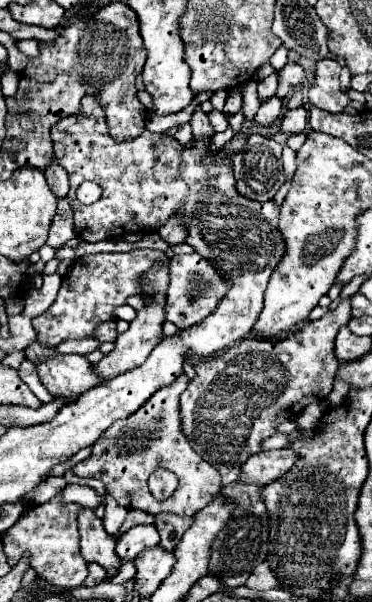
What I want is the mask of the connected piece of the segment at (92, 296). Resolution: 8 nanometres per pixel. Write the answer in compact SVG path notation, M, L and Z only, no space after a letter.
M138 249L132 253L96 253L96 255L84 255L74 261L74 267L62 277L62 287L52 303L52 307L44 313L32 319L32 325L38 333L38 343L46 347L56 347L66 339L86 339L94 335L94 329L102 321L110 321L112 311L118 305L126 303L126 297L130 295L142 295L138 277L150 269L156 261L166 263L168 257L160 251L150 249Z

